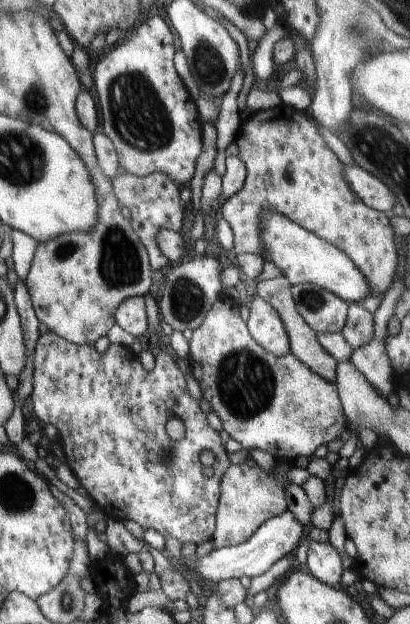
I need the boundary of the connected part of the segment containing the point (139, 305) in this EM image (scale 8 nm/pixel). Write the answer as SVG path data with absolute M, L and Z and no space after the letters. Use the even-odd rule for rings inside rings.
M129 297L117 307L116 324L125 332L137 337L143 337L147 332L147 310L144 297Z

